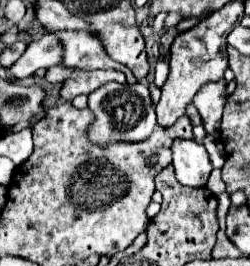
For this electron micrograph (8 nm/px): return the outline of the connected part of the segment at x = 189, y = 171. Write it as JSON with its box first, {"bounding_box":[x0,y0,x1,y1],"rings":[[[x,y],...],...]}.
{"bounding_box":[172,141,212,187],"rings":[[[174,141],[172,145],[172,165],[176,169],[176,179],[188,187],[204,187],[212,173],[212,165],[208,161],[208,151],[204,145],[196,141]]]}

